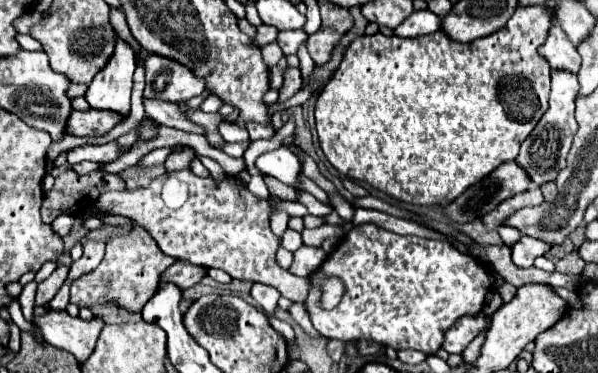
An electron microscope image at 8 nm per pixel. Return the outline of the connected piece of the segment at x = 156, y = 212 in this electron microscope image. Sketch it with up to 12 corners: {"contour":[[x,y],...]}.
{"contour":[[168,171],[102,193],[160,249],[302,303],[270,201],[238,177]]}

